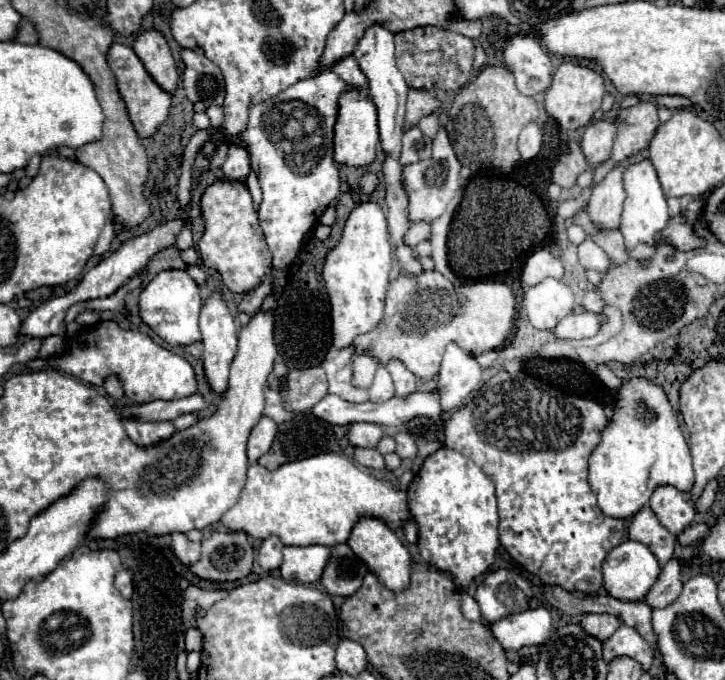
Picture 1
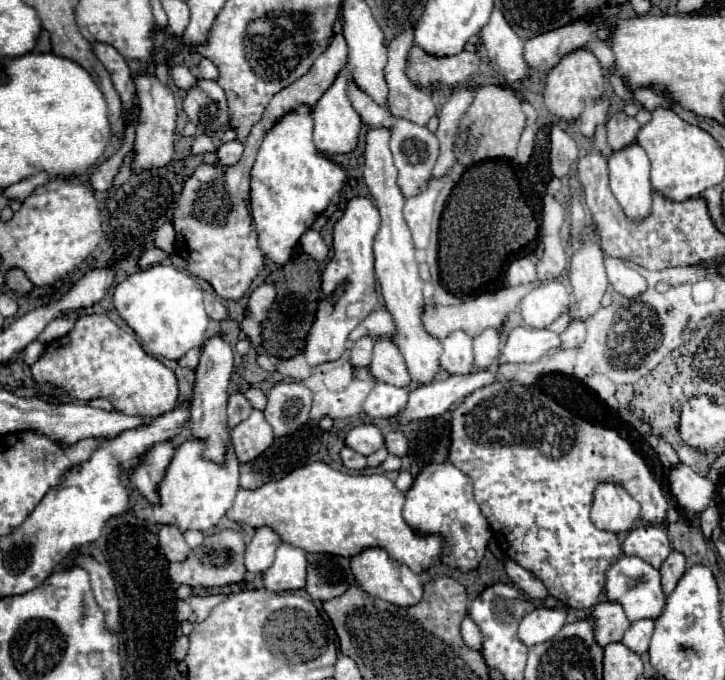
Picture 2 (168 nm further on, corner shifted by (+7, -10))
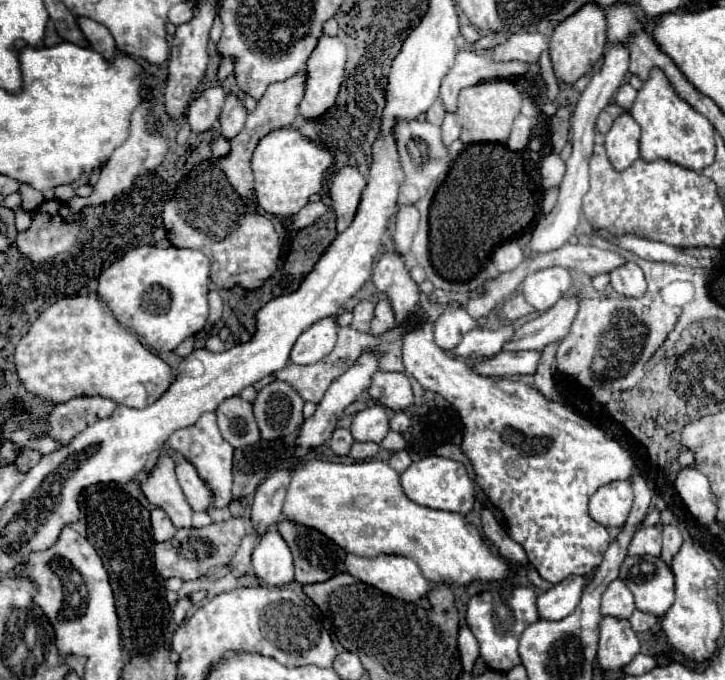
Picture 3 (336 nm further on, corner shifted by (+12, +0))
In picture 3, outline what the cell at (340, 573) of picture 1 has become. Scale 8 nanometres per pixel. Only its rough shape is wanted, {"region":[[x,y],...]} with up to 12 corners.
{"region":[[282,519],[300,585],[342,571],[346,551],[320,531]]}

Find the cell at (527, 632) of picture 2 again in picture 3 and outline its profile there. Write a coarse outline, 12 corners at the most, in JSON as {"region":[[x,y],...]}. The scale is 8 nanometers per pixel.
{"region":[[586,575],[566,577],[538,597],[542,619],[570,615],[586,587]]}

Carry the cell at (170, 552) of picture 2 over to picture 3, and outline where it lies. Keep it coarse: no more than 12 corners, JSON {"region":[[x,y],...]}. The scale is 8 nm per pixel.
{"region":[[152,509],[152,533],[156,541],[168,541],[176,527],[162,509]]}

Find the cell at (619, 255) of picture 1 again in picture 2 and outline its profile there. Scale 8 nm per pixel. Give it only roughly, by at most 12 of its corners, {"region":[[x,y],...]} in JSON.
{"region":[[605,255],[609,283],[625,297],[647,289],[643,275],[623,259]]}

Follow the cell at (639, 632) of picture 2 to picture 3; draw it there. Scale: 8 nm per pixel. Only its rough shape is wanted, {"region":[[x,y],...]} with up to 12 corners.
{"region":[[634,611],[630,625],[636,633],[650,631],[658,623],[654,615]]}

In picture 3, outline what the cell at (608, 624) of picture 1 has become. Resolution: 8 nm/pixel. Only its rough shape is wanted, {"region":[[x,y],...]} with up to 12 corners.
{"region":[[614,579],[602,593],[602,615],[630,617],[630,589]]}

